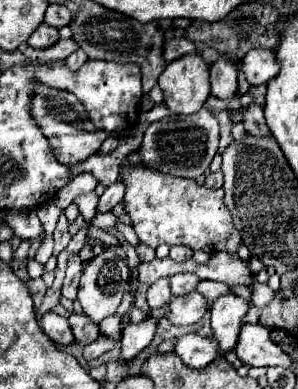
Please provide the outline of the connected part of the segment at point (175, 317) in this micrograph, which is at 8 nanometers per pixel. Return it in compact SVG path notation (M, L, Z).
M189 292L187 296L173 296L167 304L165 318L175 326L191 326L203 318L207 302L201 294Z

